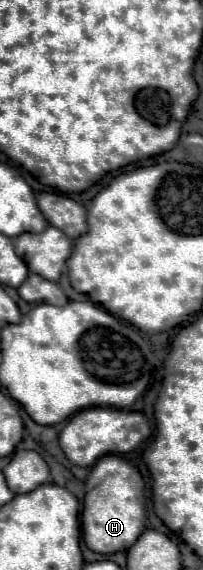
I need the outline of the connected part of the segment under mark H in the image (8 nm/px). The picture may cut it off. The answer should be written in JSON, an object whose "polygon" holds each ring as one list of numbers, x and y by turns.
{"polygon":[[107,456,93,466,91,474,99,478,103,476,105,480,85,494,81,514,85,546,99,554,113,554,131,548,145,528,145,508,143,508,145,484,139,470,119,456]]}

